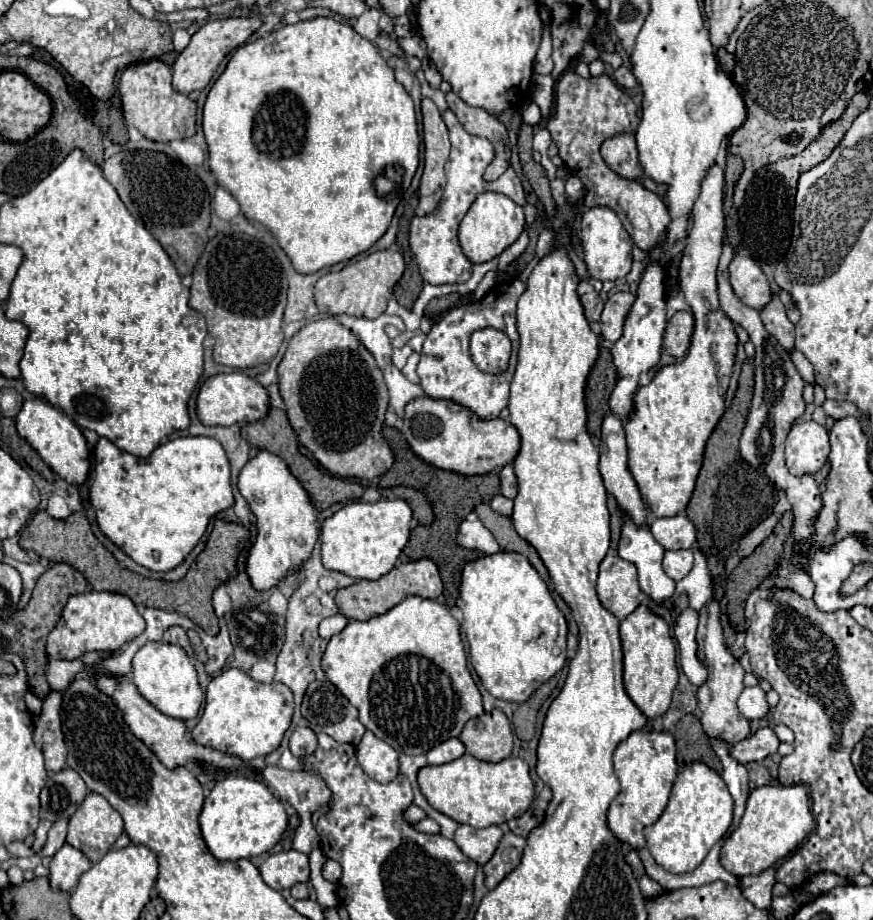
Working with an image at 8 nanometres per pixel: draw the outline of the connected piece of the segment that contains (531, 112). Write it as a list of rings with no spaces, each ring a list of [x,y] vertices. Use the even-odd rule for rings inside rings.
[[[530,103],[530,105],[522,111],[522,119],[524,119],[524,123],[528,123],[528,125],[538,125],[540,119],[542,119],[538,105],[536,105],[536,103]]]

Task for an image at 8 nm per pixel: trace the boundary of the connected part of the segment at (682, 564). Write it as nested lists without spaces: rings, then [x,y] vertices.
[[[666,549],[664,559],[662,559],[662,567],[668,577],[672,577],[674,581],[680,581],[692,569],[692,561],[694,561],[692,549],[678,549],[678,551]]]

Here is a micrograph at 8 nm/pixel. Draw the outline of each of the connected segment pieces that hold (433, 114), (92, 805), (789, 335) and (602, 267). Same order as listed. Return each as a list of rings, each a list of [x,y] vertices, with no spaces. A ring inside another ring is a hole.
[[[422,99],[422,125],[424,125],[424,173],[420,179],[420,203],[416,207],[416,215],[432,213],[440,199],[444,179],[444,165],[450,153],[448,129],[440,117],[438,107],[430,99]]]
[[[90,793],[68,821],[66,843],[96,863],[112,849],[122,831],[120,813],[102,795]]]
[[[774,295],[774,299],[760,311],[760,317],[764,321],[766,331],[778,339],[778,343],[792,353],[794,351],[794,325],[790,323],[790,319],[784,313],[784,305],[778,299],[778,295]]]
[[[594,207],[582,215],[580,237],[584,249],[584,263],[588,273],[600,281],[616,281],[630,271],[632,265],[632,239],[622,227],[618,215],[608,207]]]

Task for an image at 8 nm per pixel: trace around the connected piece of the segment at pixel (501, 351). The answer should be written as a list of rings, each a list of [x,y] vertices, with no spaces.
[[[486,327],[474,331],[469,342],[476,367],[484,373],[504,373],[510,361],[510,339],[504,331]]]

